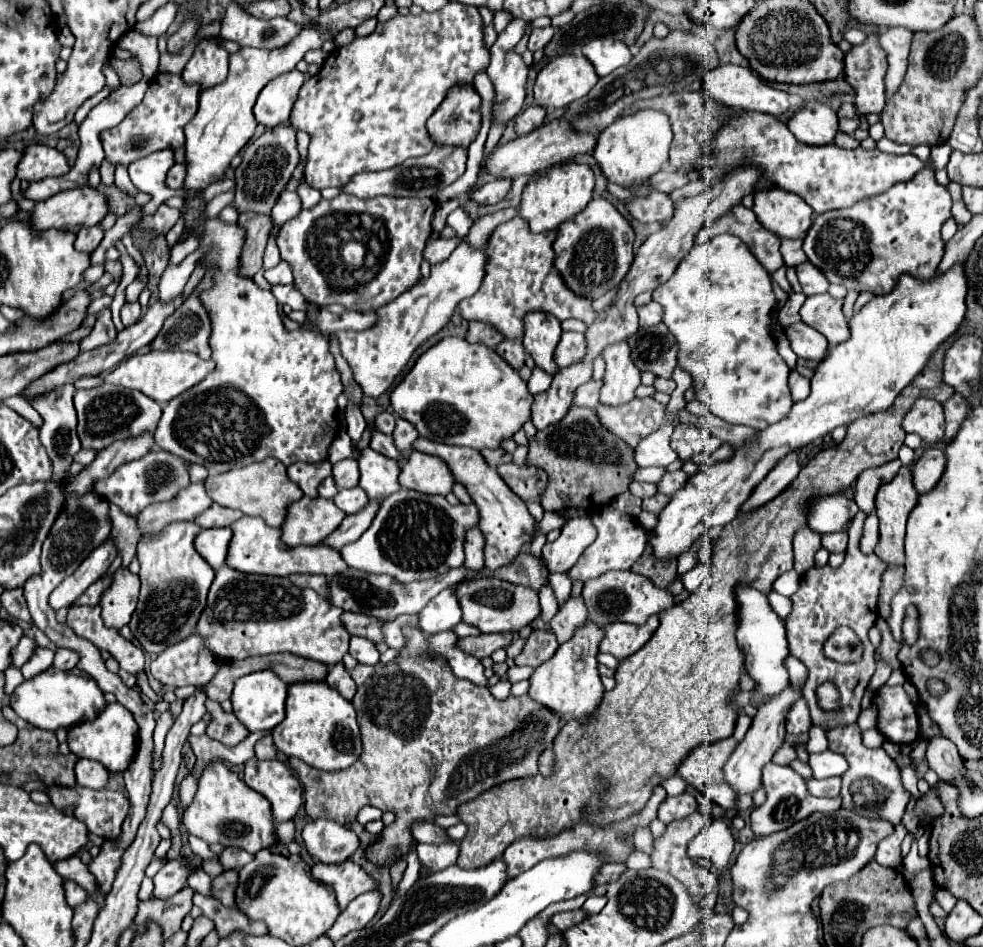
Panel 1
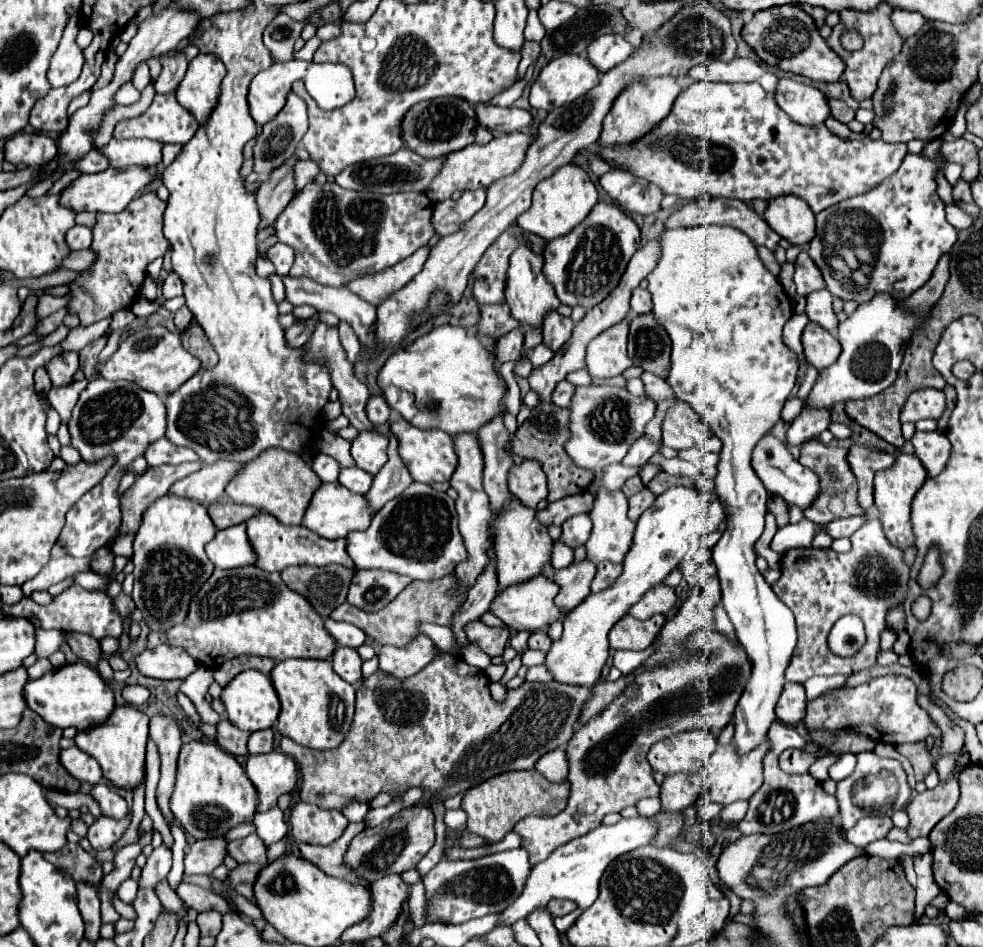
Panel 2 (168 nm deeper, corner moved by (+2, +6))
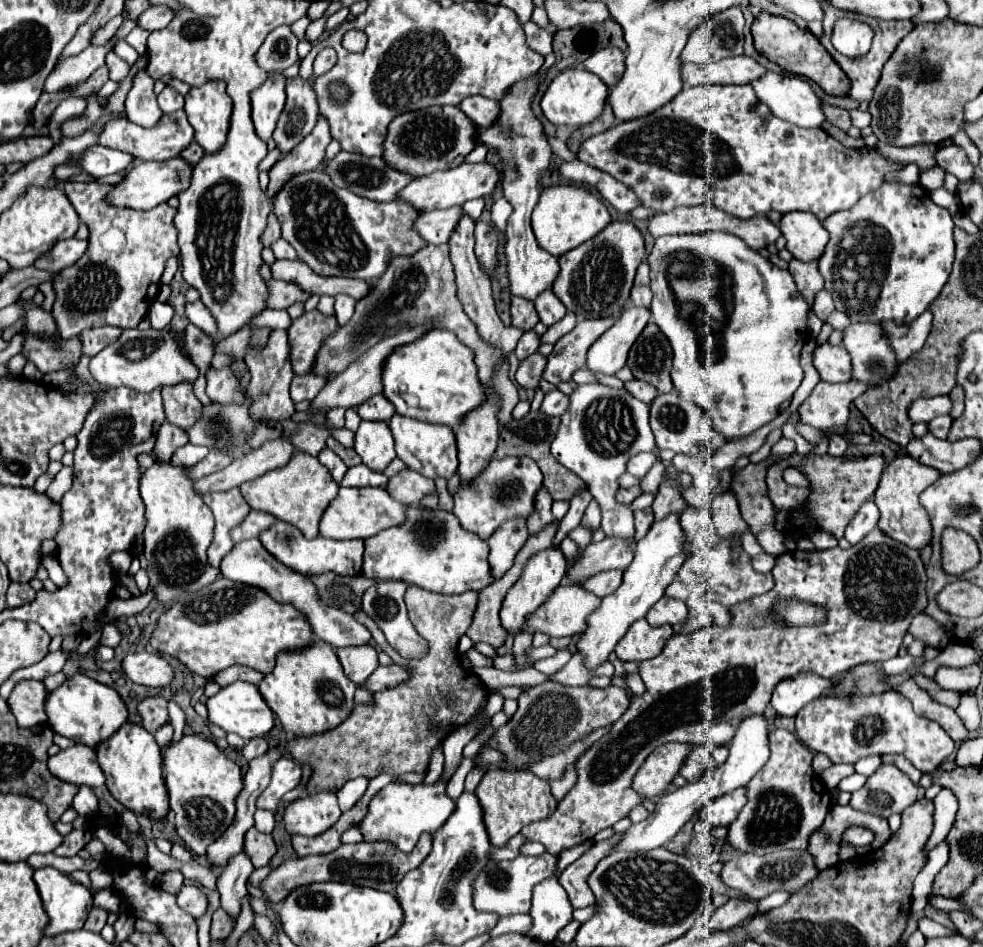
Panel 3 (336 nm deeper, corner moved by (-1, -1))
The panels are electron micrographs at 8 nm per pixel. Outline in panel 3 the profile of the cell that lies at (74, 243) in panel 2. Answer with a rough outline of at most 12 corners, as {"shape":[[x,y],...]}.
{"shape":[[59,240],[33,266],[57,274],[83,256],[87,242]]}

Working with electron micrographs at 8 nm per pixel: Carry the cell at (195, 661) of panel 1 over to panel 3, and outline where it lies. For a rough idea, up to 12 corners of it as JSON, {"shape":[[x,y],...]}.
{"shape":[[133,652],[123,672],[143,686],[165,686],[173,668],[159,654]]}

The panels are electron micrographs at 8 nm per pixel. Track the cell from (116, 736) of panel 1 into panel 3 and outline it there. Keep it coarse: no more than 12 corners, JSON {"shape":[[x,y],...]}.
{"shape":[[125,724],[99,744],[105,784],[127,810],[167,818],[161,748]]}

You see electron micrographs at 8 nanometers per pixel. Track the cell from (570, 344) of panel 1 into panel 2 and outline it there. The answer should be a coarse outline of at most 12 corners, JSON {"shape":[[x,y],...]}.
{"shape":[[552,313],[542,325],[542,343],[556,353],[576,325]]}

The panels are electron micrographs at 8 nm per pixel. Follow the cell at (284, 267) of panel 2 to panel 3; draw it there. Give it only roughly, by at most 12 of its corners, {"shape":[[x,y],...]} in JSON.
{"shape":[[283,238],[271,244],[275,258],[297,260],[297,252]]}

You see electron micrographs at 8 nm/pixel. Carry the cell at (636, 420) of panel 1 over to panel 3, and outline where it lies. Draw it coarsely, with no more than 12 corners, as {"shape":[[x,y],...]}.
{"shape":[[581,384],[551,454],[599,502],[607,536],[633,542],[615,500],[629,456],[655,450],[649,406]]}

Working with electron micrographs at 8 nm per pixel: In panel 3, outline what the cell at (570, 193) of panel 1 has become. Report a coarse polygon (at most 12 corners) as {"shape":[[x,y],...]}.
{"shape":[[559,184],[533,210],[539,246],[561,254],[611,222],[591,192]]}

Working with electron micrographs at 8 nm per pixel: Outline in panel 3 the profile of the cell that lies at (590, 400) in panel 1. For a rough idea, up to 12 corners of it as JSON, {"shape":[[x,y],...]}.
{"shape":[[559,390],[547,392],[541,412],[563,416],[569,398]]}

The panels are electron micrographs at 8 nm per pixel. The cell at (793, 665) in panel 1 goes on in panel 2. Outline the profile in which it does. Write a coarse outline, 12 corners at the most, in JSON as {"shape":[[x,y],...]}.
{"shape":[[812,677],[804,681],[808,699],[836,689],[846,677]]}

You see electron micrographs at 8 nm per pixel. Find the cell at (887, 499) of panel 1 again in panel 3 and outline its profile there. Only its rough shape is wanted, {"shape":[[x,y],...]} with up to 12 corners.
{"shape":[[911,456],[875,492],[879,528],[921,550],[933,528],[919,494],[941,474]]}

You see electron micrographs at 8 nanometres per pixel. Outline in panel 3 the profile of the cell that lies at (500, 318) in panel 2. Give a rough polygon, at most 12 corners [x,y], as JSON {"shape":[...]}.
{"shape":[[513,298],[513,326],[531,330],[539,322],[533,302]]}

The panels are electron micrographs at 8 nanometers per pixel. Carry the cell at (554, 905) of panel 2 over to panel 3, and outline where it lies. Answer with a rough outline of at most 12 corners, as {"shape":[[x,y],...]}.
{"shape":[[623,836],[595,842],[579,860],[561,872],[573,908],[595,902],[587,876],[613,852]]}

